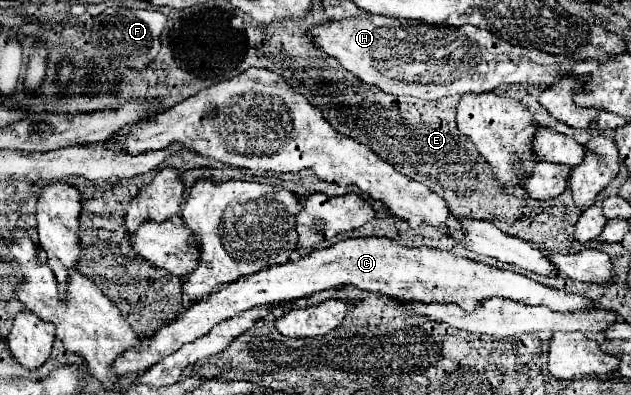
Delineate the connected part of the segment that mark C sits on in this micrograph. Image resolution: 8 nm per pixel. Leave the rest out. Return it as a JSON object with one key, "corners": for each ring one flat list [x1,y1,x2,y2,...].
{"corners":[[355,238,355,240,341,240,331,248,311,252,309,256,301,258,299,262,285,262,281,266,265,268,257,274,251,274,247,278,241,278,233,284,221,286,221,290,213,292,209,300,195,302,187,312,183,312,175,322,163,326,153,338,149,338,147,346,141,346,139,350,127,350,127,354,121,354,113,362,113,370,119,376,131,376,141,370,151,368,161,358,177,352,183,344,201,338,207,334,215,324,233,318,249,308,263,306,263,304,275,304,283,302,287,298,305,298,315,292,353,284,361,290,381,292,391,298,403,298,403,300,417,300,417,302,453,302,457,306,463,306,463,310,475,310,475,306,481,304,485,298,509,298,521,304,541,304,551,310,591,310,595,304,589,298,567,294,563,290,553,290,549,286,543,286,527,276,521,276,517,272,499,270,493,266,485,266,481,262,473,262,467,258,461,258,453,252,433,250,433,248,407,248,401,246,389,238]]}

